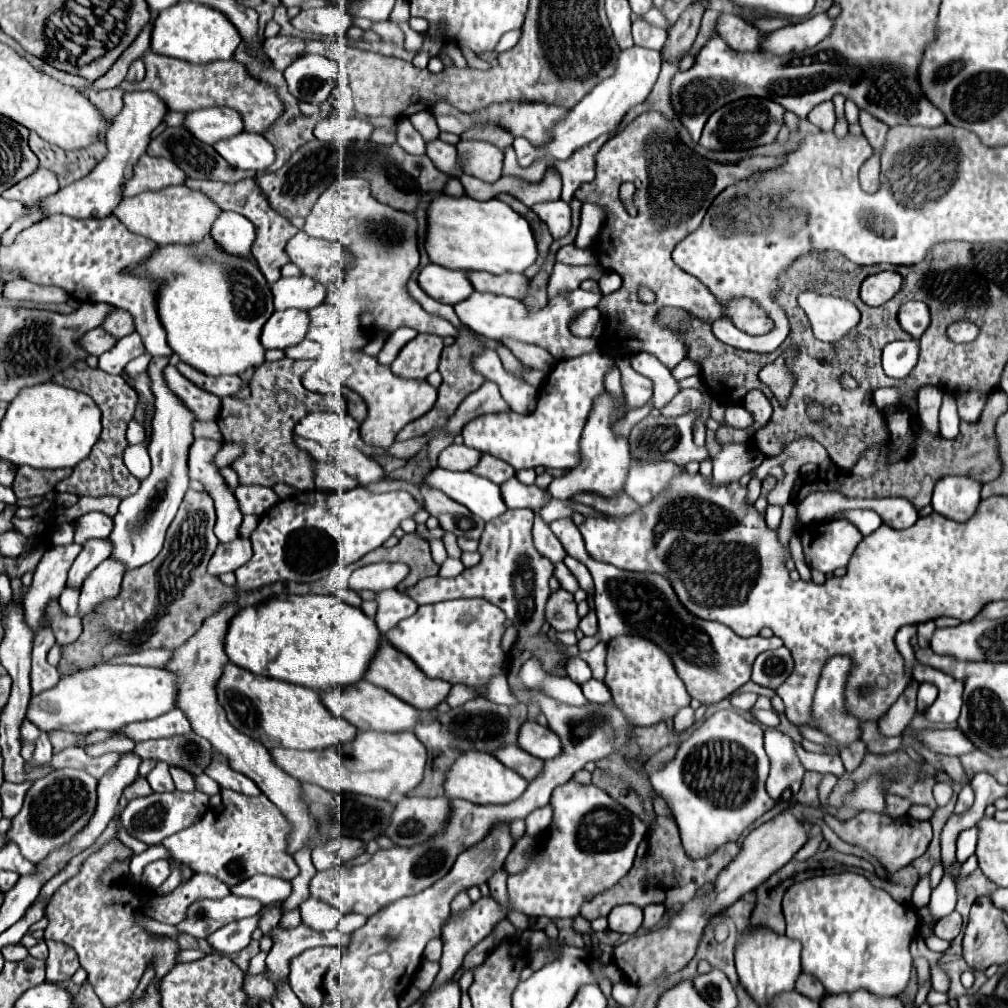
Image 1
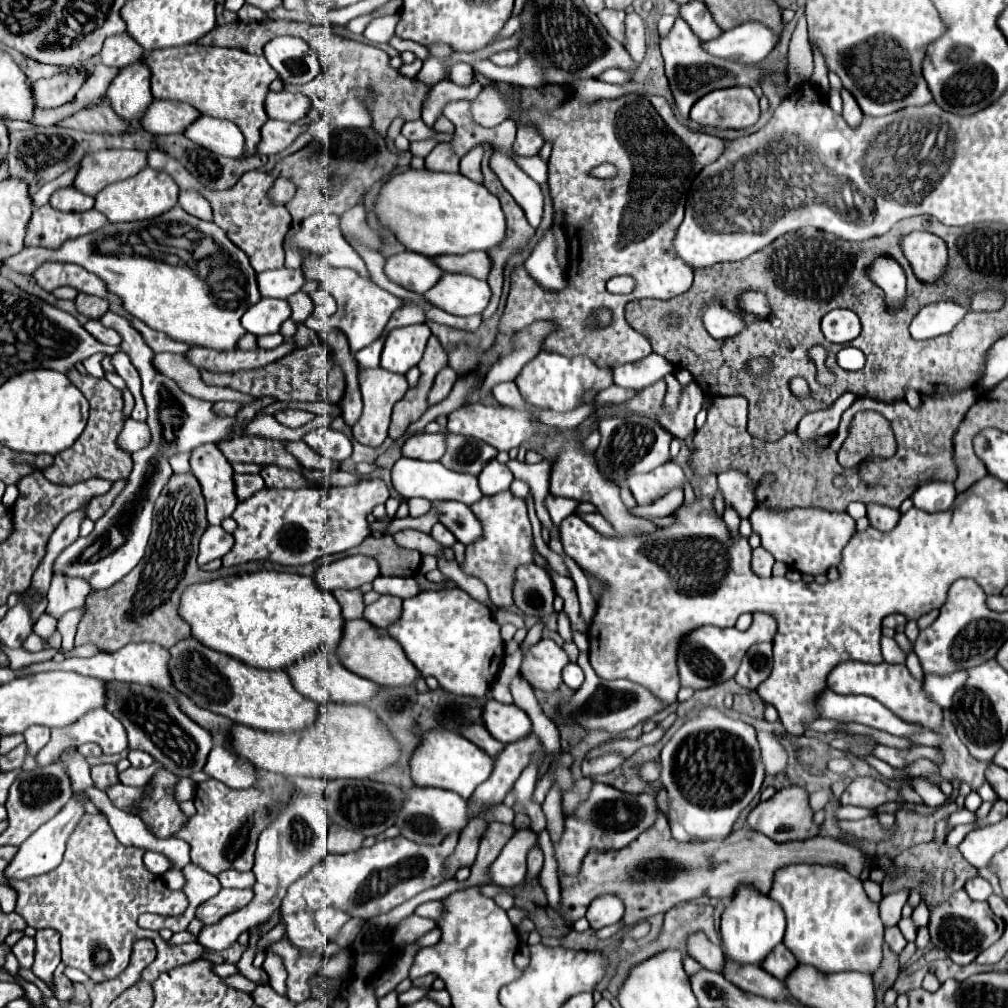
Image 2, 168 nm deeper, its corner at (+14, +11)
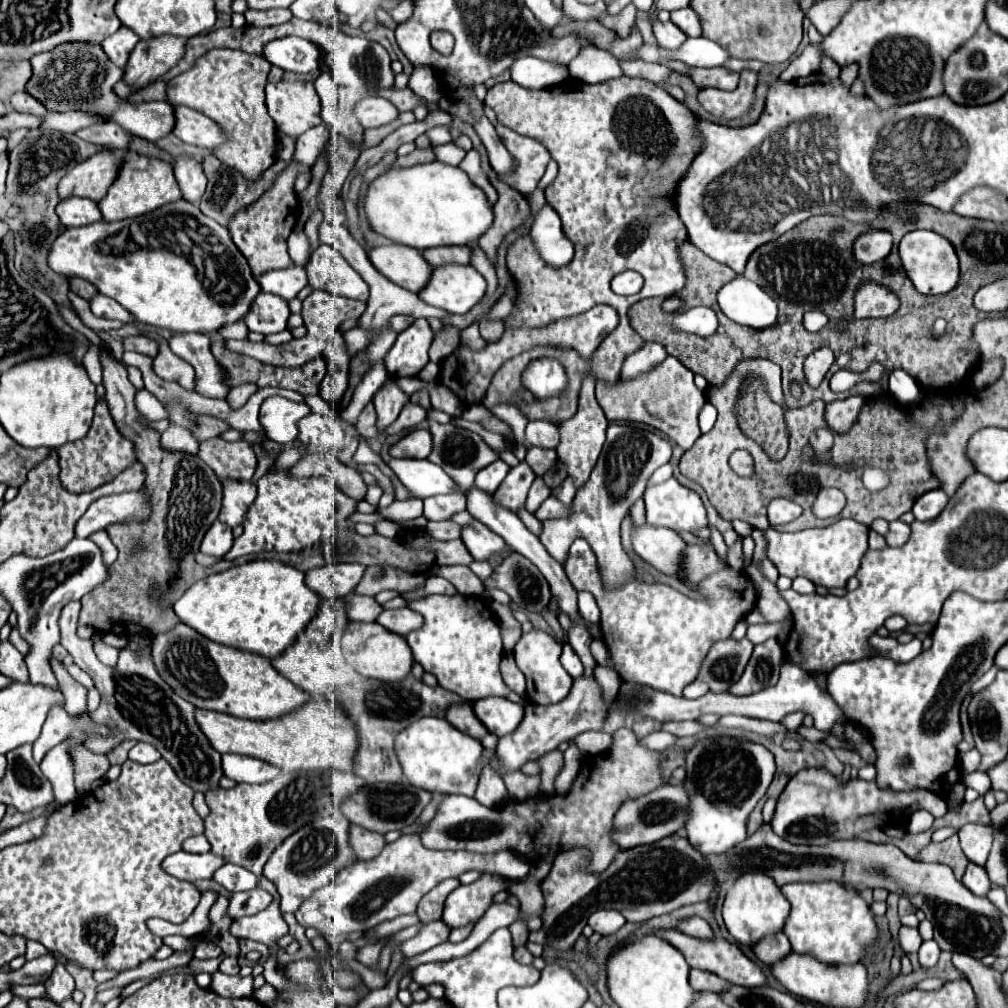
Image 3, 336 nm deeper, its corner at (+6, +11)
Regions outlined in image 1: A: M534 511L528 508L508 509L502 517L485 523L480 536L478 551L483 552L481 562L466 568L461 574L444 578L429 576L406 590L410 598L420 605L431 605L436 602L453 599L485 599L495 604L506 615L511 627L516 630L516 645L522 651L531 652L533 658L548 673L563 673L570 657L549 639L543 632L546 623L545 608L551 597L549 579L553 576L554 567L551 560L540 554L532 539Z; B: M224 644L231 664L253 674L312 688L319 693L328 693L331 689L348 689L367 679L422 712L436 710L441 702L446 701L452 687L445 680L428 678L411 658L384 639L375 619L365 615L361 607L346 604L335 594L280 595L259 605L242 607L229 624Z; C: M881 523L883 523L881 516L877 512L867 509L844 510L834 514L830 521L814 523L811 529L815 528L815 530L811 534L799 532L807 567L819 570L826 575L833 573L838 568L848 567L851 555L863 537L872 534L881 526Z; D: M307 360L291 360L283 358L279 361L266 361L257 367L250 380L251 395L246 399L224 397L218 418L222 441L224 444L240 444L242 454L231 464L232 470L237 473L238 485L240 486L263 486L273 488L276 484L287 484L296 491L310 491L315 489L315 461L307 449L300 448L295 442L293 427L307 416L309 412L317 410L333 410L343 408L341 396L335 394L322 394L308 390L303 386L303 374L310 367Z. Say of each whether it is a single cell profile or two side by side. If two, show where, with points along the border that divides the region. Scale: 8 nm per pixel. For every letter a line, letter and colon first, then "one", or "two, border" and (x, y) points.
A: one
B: two, border (383, 638), (381, 640), (381, 647), (365, 675), (366, 678)
C: two, border (830, 521), (847, 519), (864, 535)
D: one

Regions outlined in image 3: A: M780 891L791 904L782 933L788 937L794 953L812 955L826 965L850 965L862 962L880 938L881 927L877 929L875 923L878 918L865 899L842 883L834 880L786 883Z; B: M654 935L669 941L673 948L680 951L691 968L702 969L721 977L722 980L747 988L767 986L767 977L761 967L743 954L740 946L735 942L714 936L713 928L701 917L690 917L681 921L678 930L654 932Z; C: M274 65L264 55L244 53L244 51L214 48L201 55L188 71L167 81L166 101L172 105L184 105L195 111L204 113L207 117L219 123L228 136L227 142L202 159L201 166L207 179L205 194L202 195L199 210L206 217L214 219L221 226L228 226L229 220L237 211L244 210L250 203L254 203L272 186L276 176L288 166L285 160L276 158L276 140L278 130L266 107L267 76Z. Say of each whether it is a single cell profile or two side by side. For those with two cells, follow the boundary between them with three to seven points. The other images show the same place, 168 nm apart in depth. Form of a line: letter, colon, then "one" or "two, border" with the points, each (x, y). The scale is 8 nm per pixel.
A: one
B: two, border (678, 930), (696, 938), (707, 939), (713, 935)
C: two, border (212, 153), (226, 167), (231, 167), (250, 179), (257, 178), (277, 159)

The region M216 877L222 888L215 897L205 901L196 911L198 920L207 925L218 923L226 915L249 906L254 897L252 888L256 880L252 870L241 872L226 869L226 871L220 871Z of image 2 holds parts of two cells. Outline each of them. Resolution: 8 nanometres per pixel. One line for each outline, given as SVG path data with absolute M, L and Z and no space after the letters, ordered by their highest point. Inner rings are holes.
M226 869L226 871L220 871L216 877L222 888L251 889L256 881L252 870L241 872L235 871L235 869Z
M221 888L215 897L205 901L197 908L196 917L202 923L212 925L220 919L249 906L254 897L253 889Z

